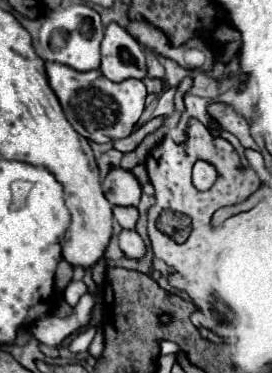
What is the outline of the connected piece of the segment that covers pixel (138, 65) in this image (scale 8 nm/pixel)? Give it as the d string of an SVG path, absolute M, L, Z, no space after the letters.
M109 23L101 41L101 73L111 81L147 75L145 49L127 33L125 27Z

